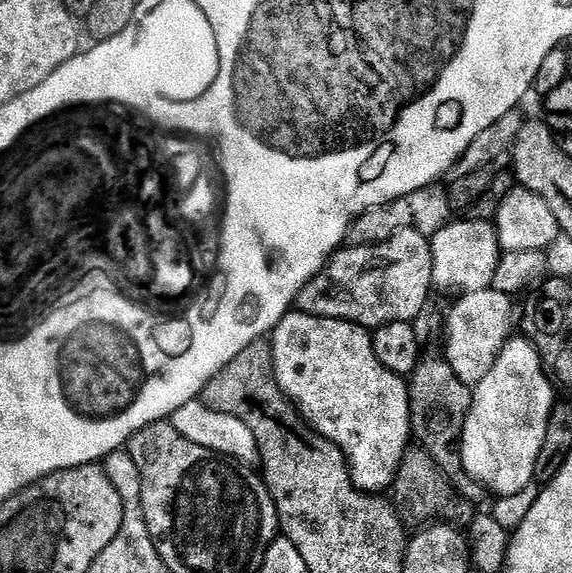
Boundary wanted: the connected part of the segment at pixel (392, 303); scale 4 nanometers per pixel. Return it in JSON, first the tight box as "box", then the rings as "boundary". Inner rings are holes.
{"box":[297,228,435,328],"boundary":[[[418,228],[396,232],[387,242],[375,246],[351,246],[339,249],[326,263],[319,274],[298,293],[297,309],[303,314],[335,318],[345,322],[354,322],[357,326],[377,328],[393,322],[413,323],[414,318],[422,314],[426,301],[430,298],[430,290],[435,289],[432,276],[432,252],[430,238],[422,235]]]}

